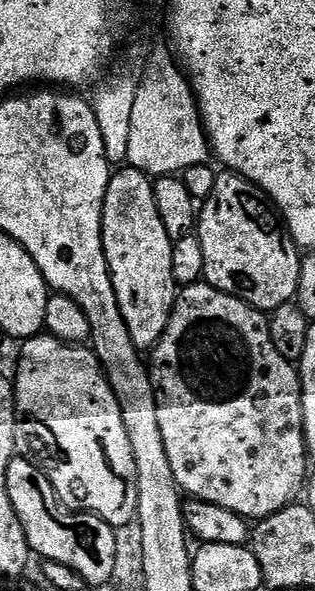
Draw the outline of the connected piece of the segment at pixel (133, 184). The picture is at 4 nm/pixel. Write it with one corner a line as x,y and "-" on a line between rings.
130,167
112,172
103,204
103,250
121,319
125,319
136,347
150,351
167,326
177,286
173,279
173,242
161,215
157,215
155,186
147,174

